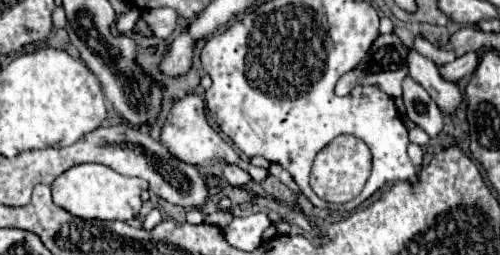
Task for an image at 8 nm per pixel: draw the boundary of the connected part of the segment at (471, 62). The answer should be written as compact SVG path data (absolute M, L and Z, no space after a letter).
M474 51L450 61L450 63L444 63L438 67L442 79L450 81L450 83L458 83L462 77L470 75L474 69L476 69L476 61L478 61L478 55Z

